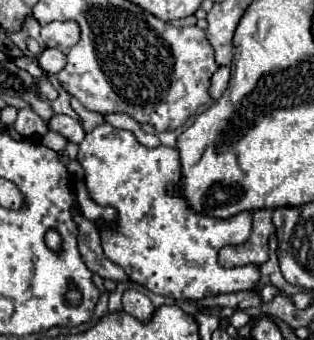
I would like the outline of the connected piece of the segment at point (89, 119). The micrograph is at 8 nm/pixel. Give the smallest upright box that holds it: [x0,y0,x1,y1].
[71,96,105,132]

